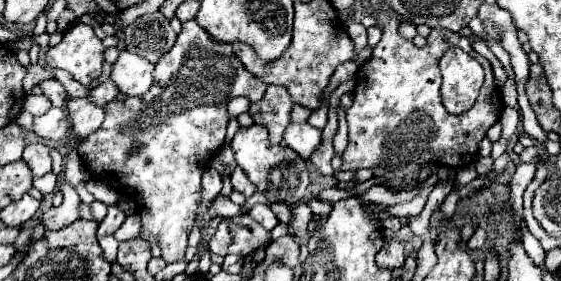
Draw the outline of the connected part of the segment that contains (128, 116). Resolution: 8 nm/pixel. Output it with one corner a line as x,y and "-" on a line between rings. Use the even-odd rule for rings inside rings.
188,21
182,23
176,45
156,63
152,89
144,93
144,97
118,95
112,105
104,107
106,117
102,127
78,143
78,155
94,181
108,183
110,187
124,191
124,195
134,197
134,201
138,203
138,215
142,219
142,231
150,233
158,241
162,259
166,263
180,261
186,255
188,233
192,231
198,203
202,199
202,173
210,167
212,157
218,155
218,149
226,139
226,103
238,95
246,95
254,103
264,97
264,91
266,85
252,73
248,73
244,65
240,65
240,61
236,61
232,45
216,45
216,41
212,41
208,33
204,33
200,25
196,25
196,21
-
136,141
142,143
142,147
138,149
138,153
130,153
132,143

